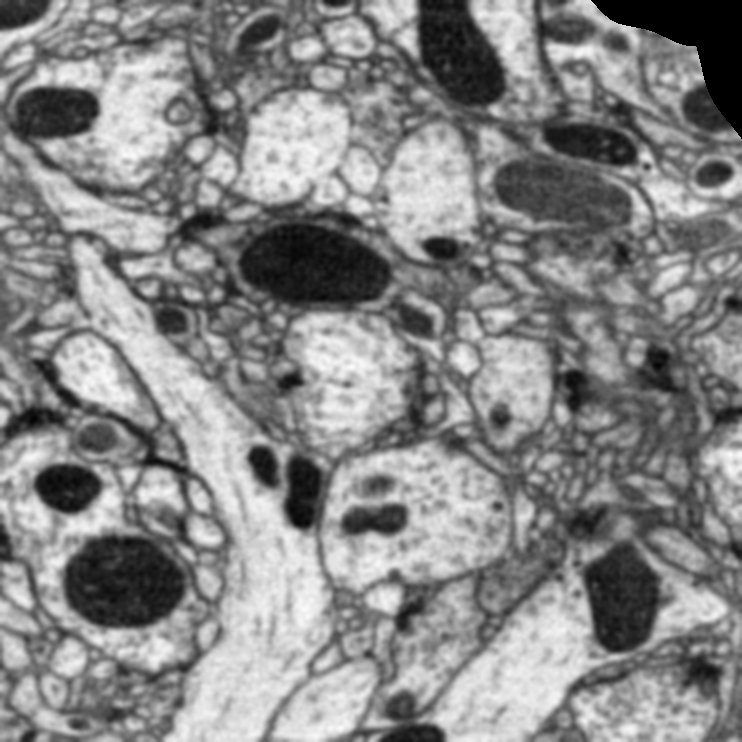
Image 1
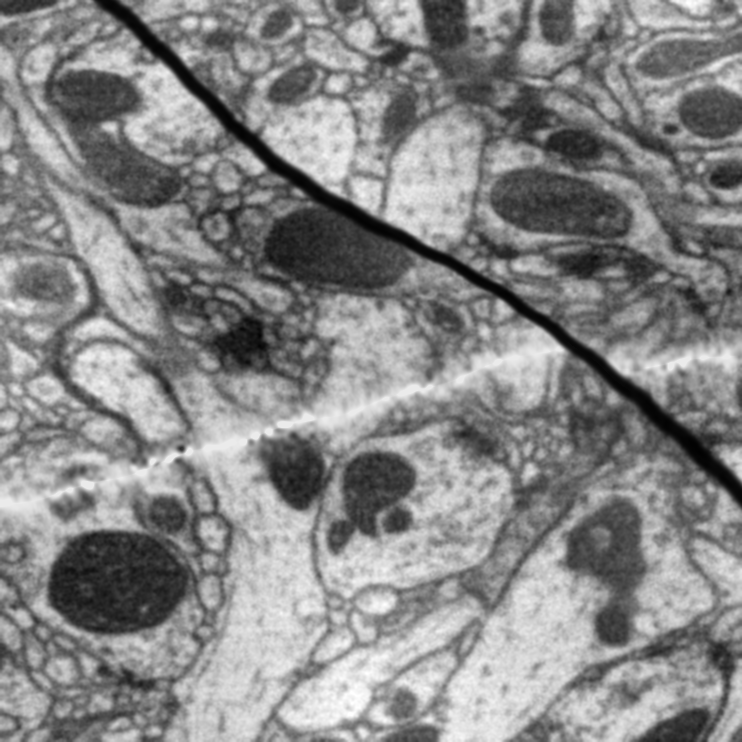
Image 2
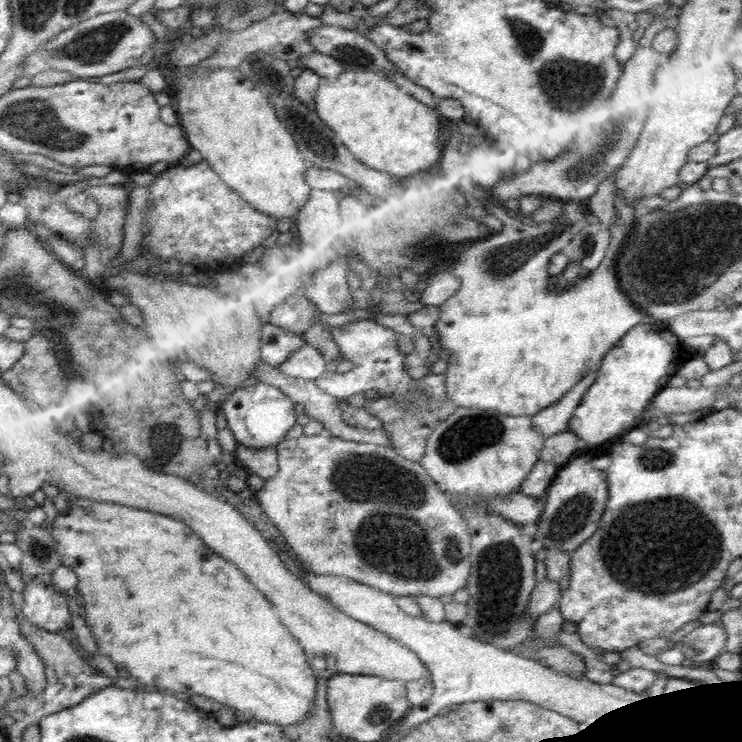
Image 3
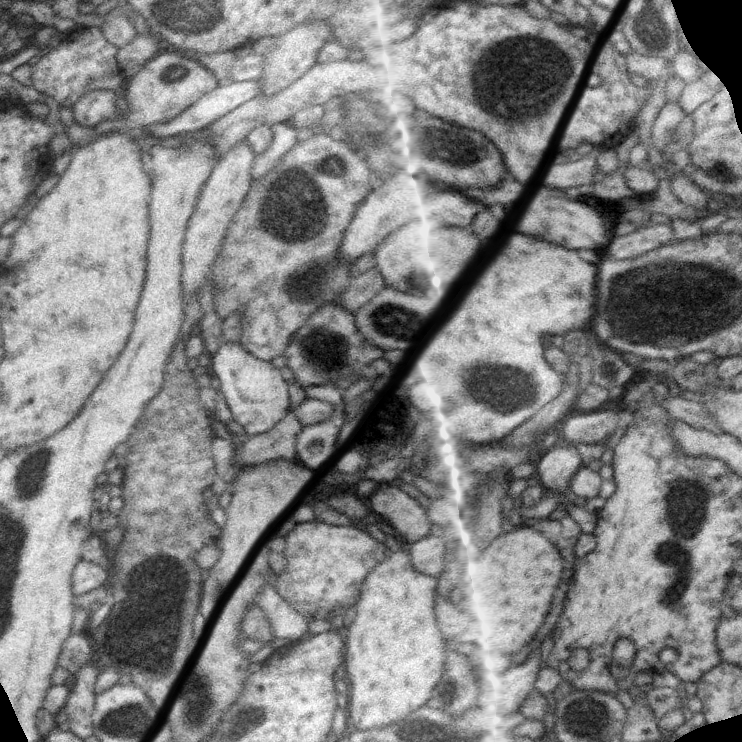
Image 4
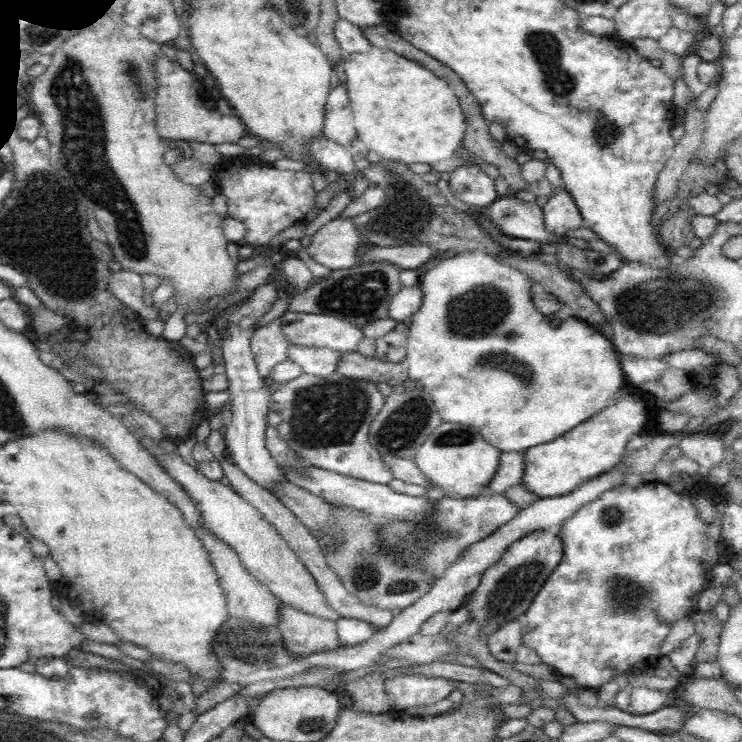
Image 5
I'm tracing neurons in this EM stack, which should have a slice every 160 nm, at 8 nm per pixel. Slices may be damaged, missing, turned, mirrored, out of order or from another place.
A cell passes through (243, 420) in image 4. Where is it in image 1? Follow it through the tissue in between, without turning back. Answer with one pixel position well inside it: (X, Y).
(463, 357)

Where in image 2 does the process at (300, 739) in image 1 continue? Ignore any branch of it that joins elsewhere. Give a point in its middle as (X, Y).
(338, 696)

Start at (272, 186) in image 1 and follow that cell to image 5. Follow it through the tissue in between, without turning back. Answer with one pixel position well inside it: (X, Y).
(403, 113)

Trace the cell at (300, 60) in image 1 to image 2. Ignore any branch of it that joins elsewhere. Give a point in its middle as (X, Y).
(324, 47)

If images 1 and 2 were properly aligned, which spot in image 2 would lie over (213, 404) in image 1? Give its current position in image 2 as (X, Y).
(227, 395)

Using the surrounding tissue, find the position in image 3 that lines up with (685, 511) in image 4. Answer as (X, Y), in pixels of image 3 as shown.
(556, 85)

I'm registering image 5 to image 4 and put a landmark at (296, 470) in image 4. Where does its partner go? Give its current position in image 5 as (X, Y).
(251, 319)

